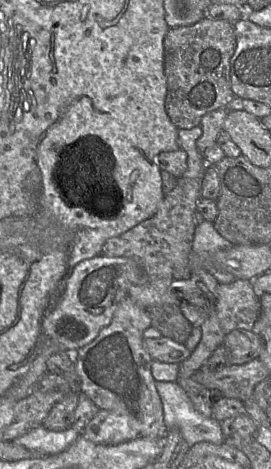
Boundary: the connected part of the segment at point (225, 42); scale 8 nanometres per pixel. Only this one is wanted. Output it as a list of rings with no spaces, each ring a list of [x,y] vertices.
[[[203,17],[191,25],[170,27],[163,45],[167,79],[165,109],[178,129],[199,125],[206,113],[226,107],[232,101],[235,94],[231,88],[230,59],[236,47],[233,23]]]

